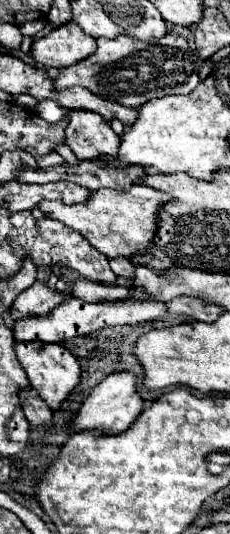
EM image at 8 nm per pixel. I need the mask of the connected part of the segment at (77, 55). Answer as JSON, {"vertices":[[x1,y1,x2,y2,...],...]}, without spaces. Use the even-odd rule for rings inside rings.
{"vertices":[[76,22,52,28,48,36,36,38,30,48,30,56,44,66,62,68,88,58,96,50,96,40,88,36]]}

